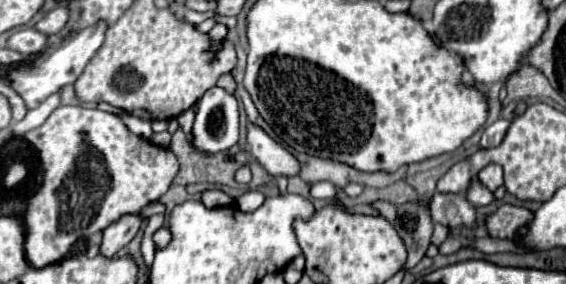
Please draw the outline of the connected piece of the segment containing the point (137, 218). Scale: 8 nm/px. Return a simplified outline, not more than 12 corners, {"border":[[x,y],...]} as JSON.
{"border":[[129,213],[103,231],[101,253],[113,257],[139,231],[143,217]]}

